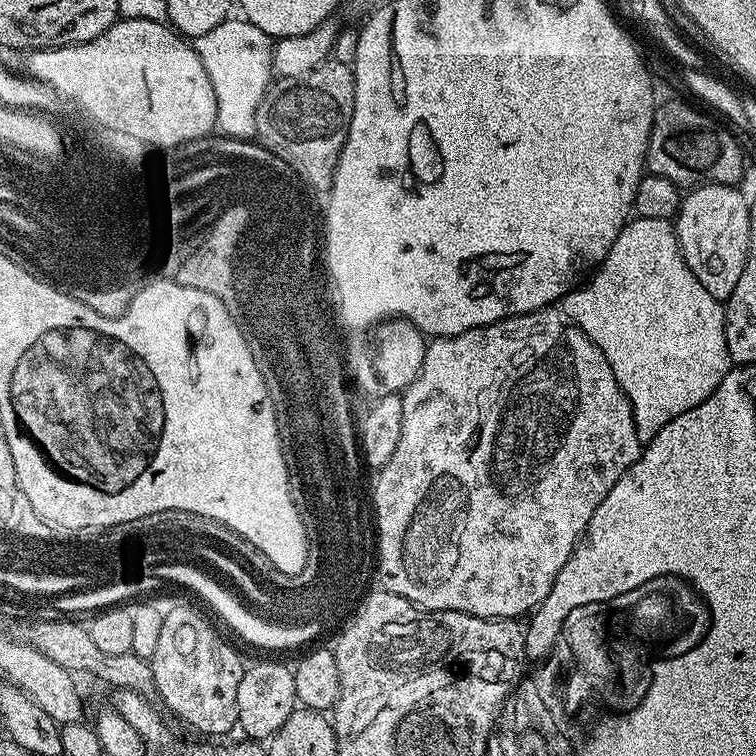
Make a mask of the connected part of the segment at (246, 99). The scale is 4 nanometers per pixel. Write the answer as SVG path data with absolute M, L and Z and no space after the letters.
M229 18L221 22L218 26L214 26L214 30L206 30L206 34L195 37L194 47L198 58L202 60L202 66L206 68L206 74L212 86L214 88L214 94L216 95L216 128L219 131L224 131L228 138L252 138L256 134L256 110L258 108L258 102L264 97L264 91L268 89L270 81L273 79L274 73L272 69L272 52L273 47L270 45L269 36L262 30L258 30L258 26L254 26L246 18Z

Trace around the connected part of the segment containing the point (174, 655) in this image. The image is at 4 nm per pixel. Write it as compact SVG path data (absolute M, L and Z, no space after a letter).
M173 606L170 614L166 614L166 622L162 626L162 634L156 636L158 646L150 661L150 679L154 692L164 699L163 707L173 712L184 724L189 724L196 732L201 732L204 738L224 738L231 728L237 727L238 718L238 686L246 671L246 664L240 661L240 656L208 625L204 616L199 616L192 608Z

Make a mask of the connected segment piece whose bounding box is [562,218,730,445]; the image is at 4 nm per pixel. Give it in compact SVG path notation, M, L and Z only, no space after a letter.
M629 219L624 229L618 234L614 246L610 246L608 257L595 269L592 278L593 280L589 284L582 285L583 283L581 283L569 291L562 301L562 311L592 339L594 346L598 346L598 350L602 350L602 354L606 354L606 362L610 362L610 370L614 370L614 378L618 378L618 386L622 386L632 407L640 443L645 445L656 437L658 430L662 430L662 426L666 426L666 422L674 422L674 418L678 418L678 414L686 414L686 410L694 410L694 406L706 402L706 398L710 398L710 394L714 394L714 390L722 382L724 375L730 371L726 334L724 333L725 305L716 300L714 294L710 294L710 290L706 290L706 286L702 286L702 282L698 282L694 270L690 270L686 258L680 253L680 244L676 240L676 229L672 220Z

